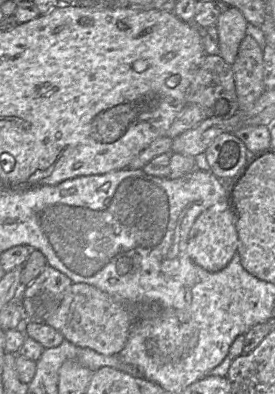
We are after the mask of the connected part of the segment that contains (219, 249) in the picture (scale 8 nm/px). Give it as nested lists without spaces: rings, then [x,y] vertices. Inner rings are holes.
[[[227,192],[227,203],[219,203],[219,204],[216,204],[216,205],[206,209],[194,221],[194,223],[193,223],[191,229],[190,229],[190,232],[189,232],[189,236],[188,236],[187,252],[190,256],[190,258],[192,259],[192,261],[196,265],[200,266],[201,268],[203,268],[204,270],[206,270],[208,272],[217,272],[217,271],[222,270],[230,262],[230,260],[235,255],[235,253],[237,253],[237,246],[238,246],[238,234],[237,234],[237,230],[236,230],[236,227],[235,227],[235,217],[234,217],[233,212],[228,207],[228,192]]]

